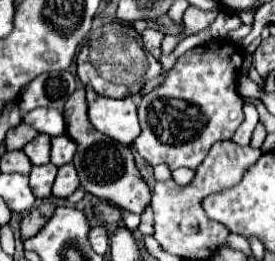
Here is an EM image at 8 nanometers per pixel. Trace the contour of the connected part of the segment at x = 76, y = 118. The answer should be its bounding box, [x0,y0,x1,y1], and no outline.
[65,86,151,214]

